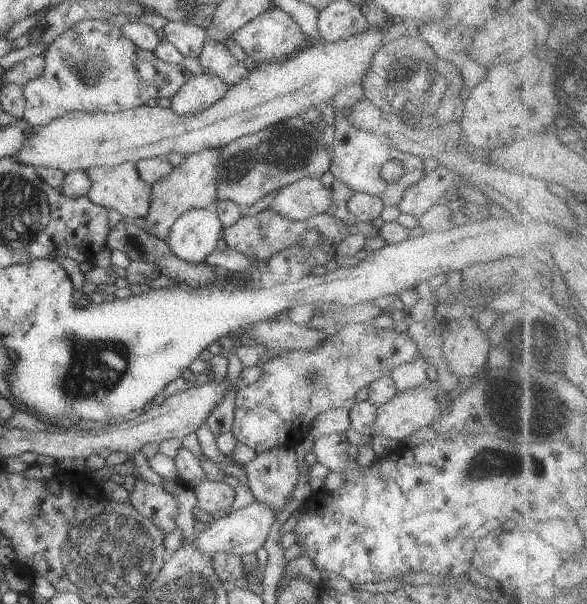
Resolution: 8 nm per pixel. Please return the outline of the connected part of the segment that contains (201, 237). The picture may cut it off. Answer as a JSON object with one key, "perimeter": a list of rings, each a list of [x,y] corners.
{"perimeter":[[[213,207],[191,208],[173,223],[166,241],[177,258],[199,264],[217,249],[223,230]]]}

